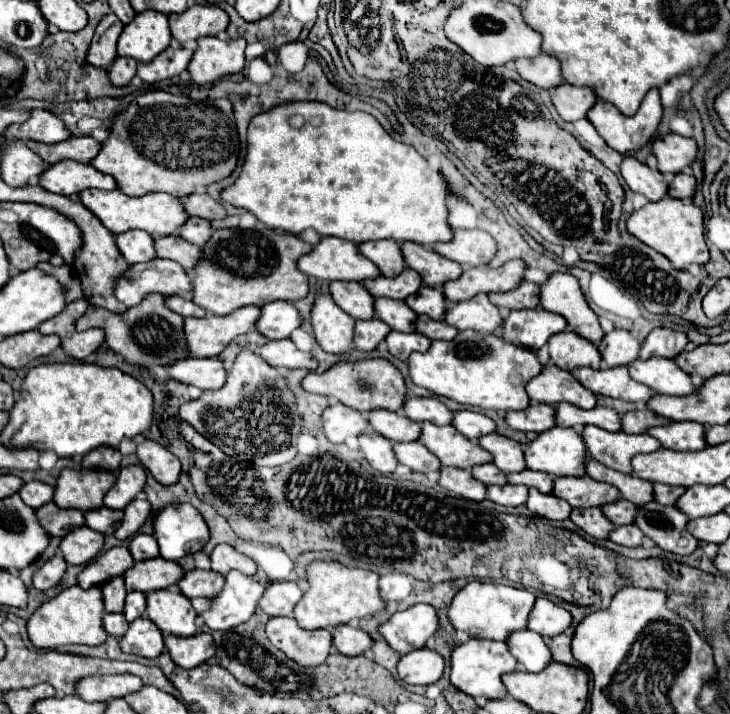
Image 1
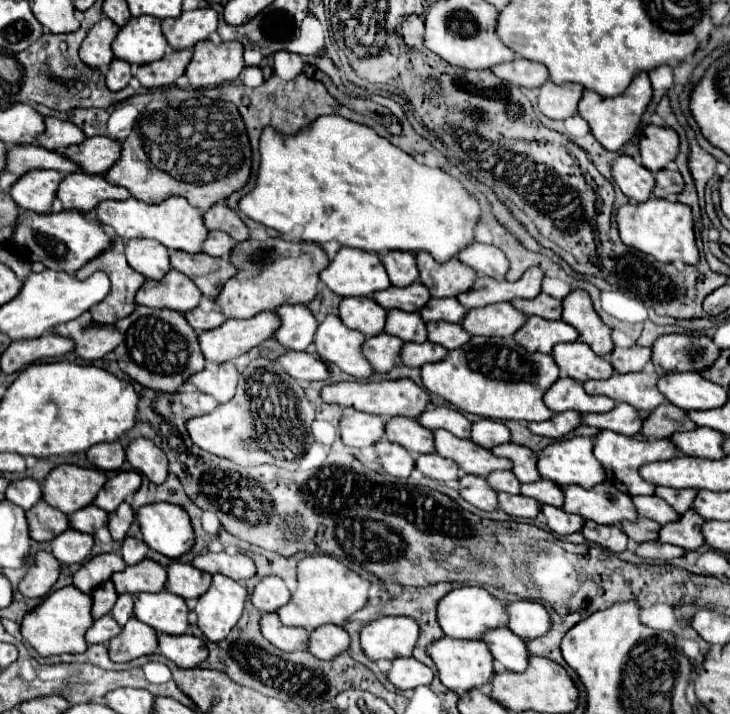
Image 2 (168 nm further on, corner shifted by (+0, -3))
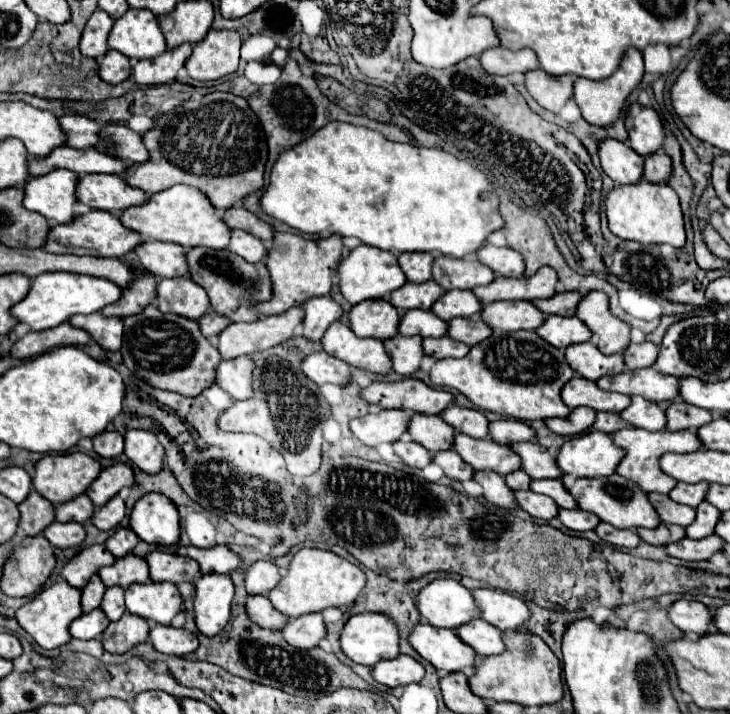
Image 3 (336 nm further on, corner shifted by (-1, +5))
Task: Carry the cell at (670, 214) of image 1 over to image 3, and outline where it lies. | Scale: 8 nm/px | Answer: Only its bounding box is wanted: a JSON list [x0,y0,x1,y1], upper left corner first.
[604,180,686,248]

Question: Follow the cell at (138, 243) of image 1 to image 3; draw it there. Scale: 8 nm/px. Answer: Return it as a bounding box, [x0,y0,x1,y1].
[136,242,188,278]

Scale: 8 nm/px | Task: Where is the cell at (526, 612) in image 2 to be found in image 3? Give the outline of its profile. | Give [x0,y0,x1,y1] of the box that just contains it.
[472,588,530,632]

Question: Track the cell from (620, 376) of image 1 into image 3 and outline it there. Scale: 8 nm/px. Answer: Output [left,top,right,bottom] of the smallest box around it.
[596,368,680,402]

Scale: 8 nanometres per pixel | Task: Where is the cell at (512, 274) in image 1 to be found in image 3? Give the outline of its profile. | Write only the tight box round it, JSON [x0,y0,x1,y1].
[472,268,558,304]

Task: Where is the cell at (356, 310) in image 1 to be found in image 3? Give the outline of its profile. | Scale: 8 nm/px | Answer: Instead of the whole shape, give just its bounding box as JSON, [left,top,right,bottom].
[350,300,400,340]

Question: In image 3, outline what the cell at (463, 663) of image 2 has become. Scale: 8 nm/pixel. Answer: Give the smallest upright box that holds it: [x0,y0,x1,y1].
[408,624,476,672]

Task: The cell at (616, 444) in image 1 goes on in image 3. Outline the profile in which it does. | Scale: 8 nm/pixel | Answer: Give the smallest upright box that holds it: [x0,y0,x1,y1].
[614,428,702,494]

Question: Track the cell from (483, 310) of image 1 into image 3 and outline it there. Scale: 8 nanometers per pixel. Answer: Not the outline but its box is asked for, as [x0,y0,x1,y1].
[480,300,544,332]

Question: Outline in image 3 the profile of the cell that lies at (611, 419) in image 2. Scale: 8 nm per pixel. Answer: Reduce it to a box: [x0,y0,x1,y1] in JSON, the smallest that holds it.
[620,396,666,432]

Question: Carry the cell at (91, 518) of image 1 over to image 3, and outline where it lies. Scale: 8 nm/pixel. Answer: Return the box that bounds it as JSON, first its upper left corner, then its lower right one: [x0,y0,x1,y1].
[54,494,96,522]

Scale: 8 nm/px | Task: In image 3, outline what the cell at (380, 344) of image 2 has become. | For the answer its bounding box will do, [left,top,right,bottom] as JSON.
[384,334,426,376]

